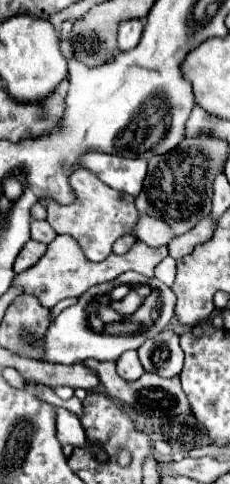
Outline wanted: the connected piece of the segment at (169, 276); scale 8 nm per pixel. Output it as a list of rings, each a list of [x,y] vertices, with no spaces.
[[[161,261],[155,269],[155,277],[163,281],[167,287],[171,287],[175,281],[175,261]]]

